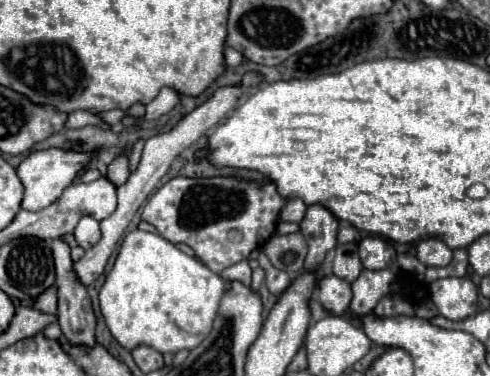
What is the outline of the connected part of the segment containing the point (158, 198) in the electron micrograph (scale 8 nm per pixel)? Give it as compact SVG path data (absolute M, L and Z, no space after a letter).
M233 176L215 178L171 178L147 200L141 220L157 228L157 232L177 244L189 244L197 258L213 272L223 272L227 266L247 260L251 250L261 248L275 232L279 212L289 200L279 196L275 184L263 178L259 186L253 180Z

